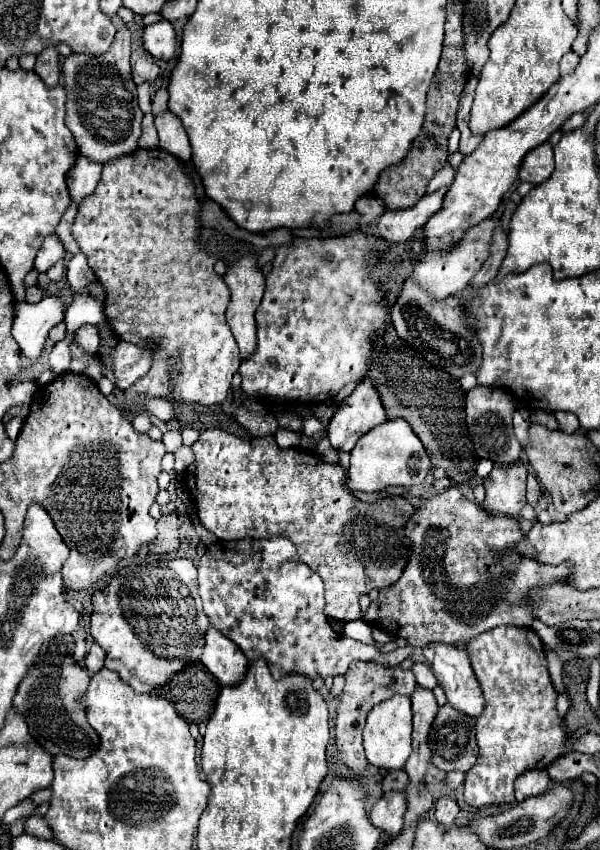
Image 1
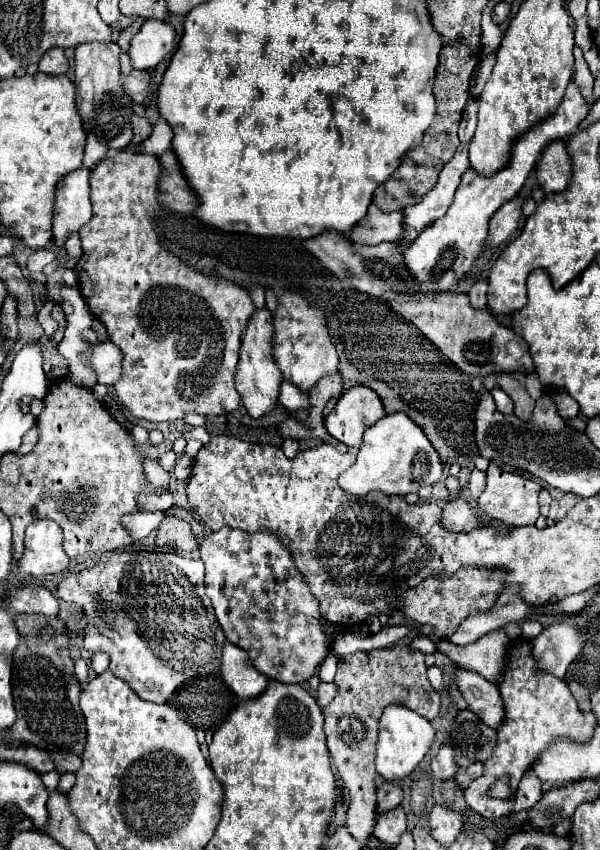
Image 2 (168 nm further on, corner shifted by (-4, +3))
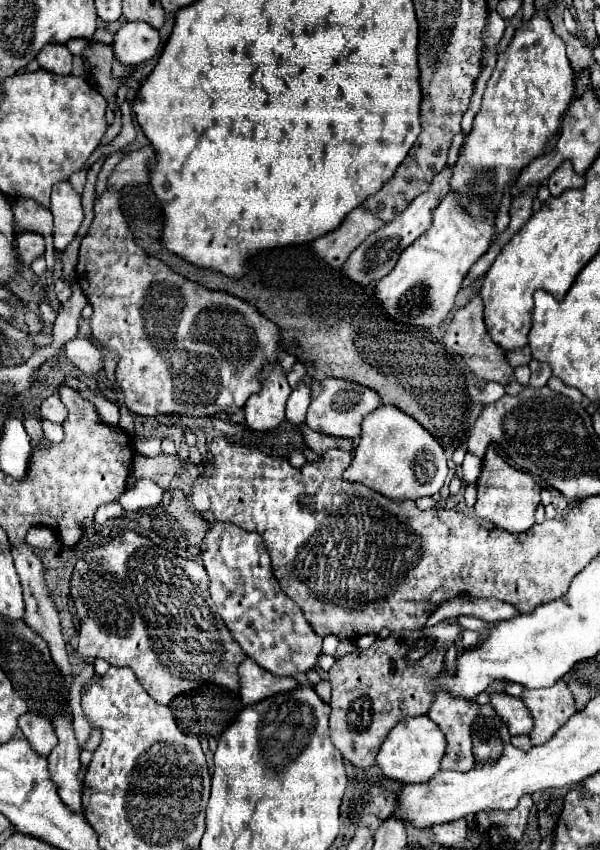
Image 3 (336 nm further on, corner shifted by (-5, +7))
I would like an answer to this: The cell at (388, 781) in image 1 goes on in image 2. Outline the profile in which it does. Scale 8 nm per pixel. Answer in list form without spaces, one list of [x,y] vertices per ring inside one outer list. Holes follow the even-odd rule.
[[[383,781],[379,785],[379,789],[377,789],[377,815],[397,807],[401,803],[401,799],[403,799],[401,787],[395,781],[393,783],[391,781]]]

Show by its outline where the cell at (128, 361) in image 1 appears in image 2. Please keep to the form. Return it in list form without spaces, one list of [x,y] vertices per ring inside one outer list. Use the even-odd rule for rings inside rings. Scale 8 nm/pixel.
[[[111,341],[93,343],[89,351],[89,359],[93,363],[93,369],[97,371],[99,383],[115,385],[115,381],[119,381],[123,369],[123,353],[115,343]]]

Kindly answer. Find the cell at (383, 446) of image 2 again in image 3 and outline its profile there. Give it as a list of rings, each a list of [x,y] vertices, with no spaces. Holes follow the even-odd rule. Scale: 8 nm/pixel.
[[[380,405],[362,421],[360,443],[354,449],[350,467],[344,471],[344,481],[362,483],[380,495],[396,501],[420,499],[436,495],[448,475],[444,449],[436,439],[412,417],[392,405]]]

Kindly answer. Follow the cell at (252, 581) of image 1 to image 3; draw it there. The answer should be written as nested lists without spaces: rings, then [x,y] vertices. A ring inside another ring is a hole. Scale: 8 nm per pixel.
[[[218,521],[210,527],[200,549],[210,577],[212,601],[244,653],[278,677],[298,677],[310,671],[320,655],[322,637],[314,633],[300,607],[282,593],[272,575],[270,555],[262,537]]]

